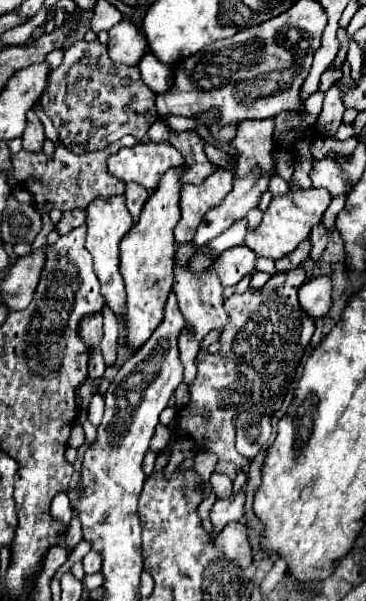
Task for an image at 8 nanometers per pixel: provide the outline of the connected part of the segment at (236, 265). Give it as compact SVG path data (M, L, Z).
M237 245L223 251L213 263L211 271L217 273L223 287L237 285L247 273L255 271L255 259L257 255L251 249L247 249L247 245Z

